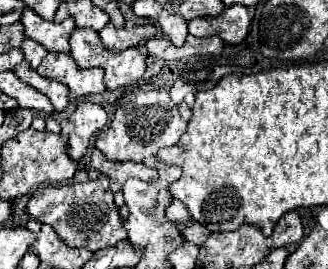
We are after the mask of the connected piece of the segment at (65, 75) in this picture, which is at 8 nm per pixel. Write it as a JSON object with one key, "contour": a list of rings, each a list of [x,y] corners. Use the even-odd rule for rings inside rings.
{"contour":[[[47,53],[47,57],[41,61],[37,71],[43,77],[61,81],[69,87],[69,97],[71,101],[83,95],[93,95],[93,93],[103,93],[103,71],[99,67],[95,69],[79,69],[77,63],[69,53]]]}

